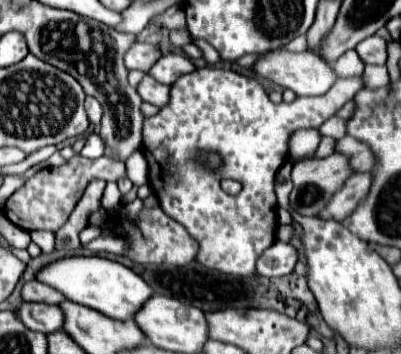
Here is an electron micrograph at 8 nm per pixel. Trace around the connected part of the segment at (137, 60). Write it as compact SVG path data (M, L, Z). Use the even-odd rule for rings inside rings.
M135 43L127 55L125 55L125 67L127 69L139 69L143 73L147 73L155 63L157 59L161 57L161 49L157 45L151 45L151 43Z

